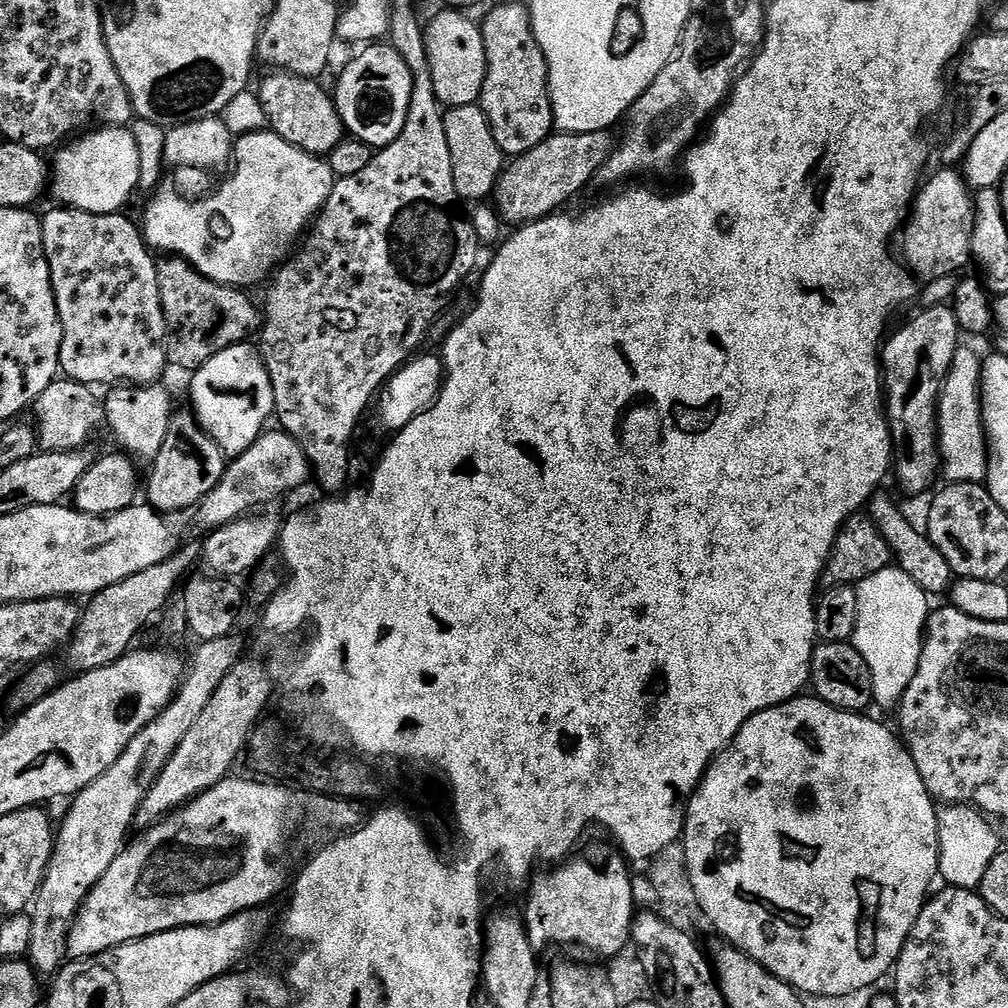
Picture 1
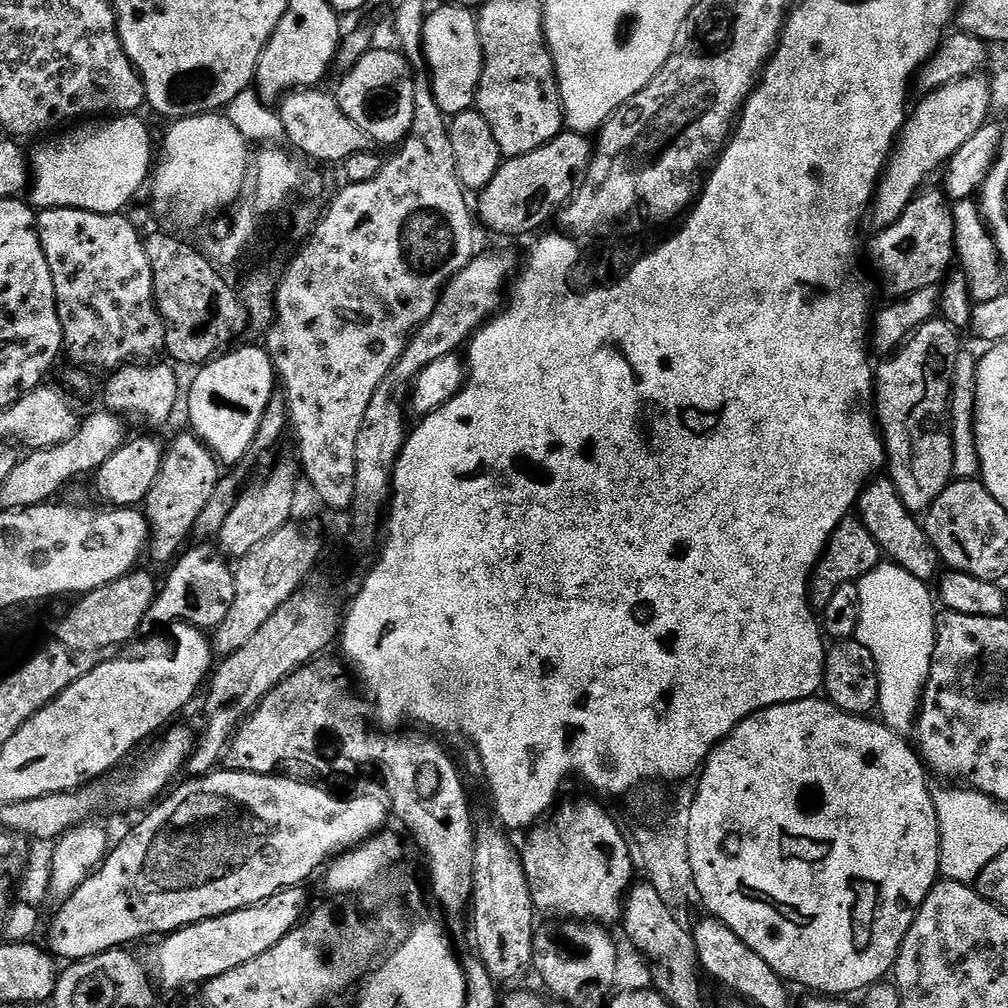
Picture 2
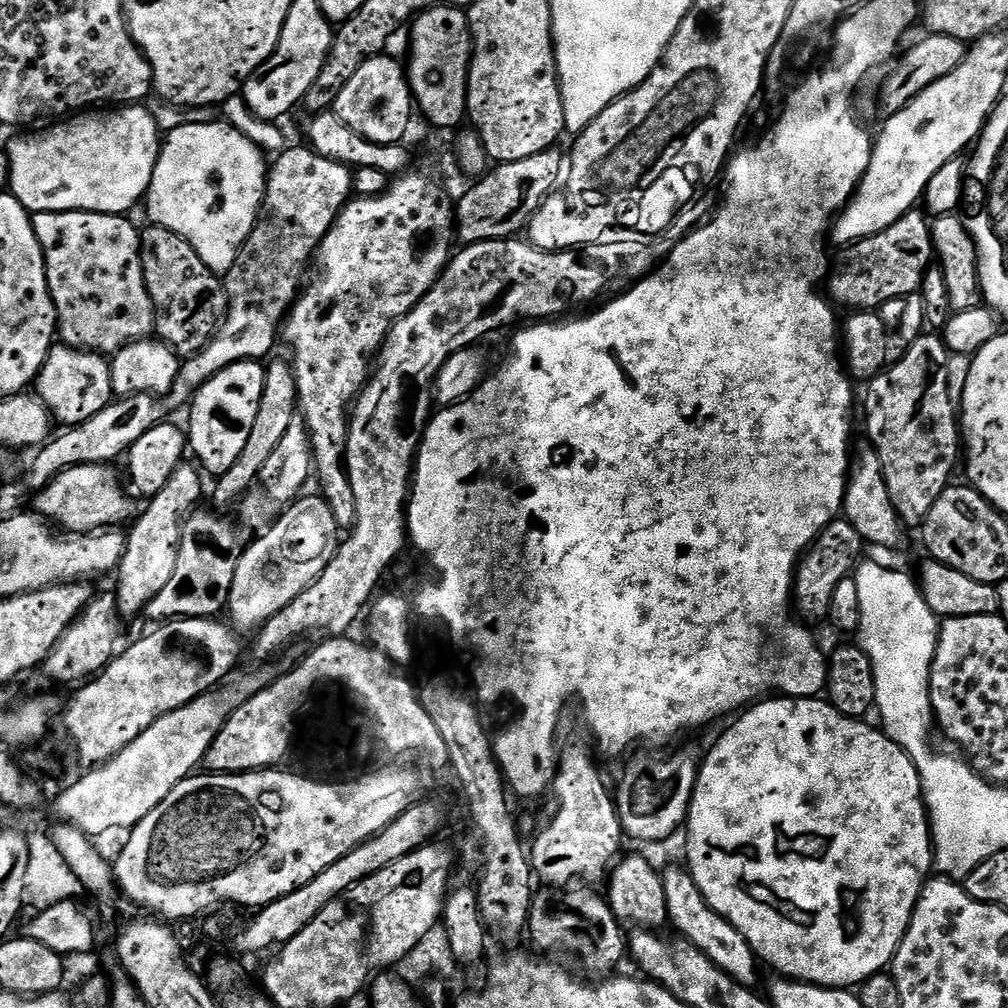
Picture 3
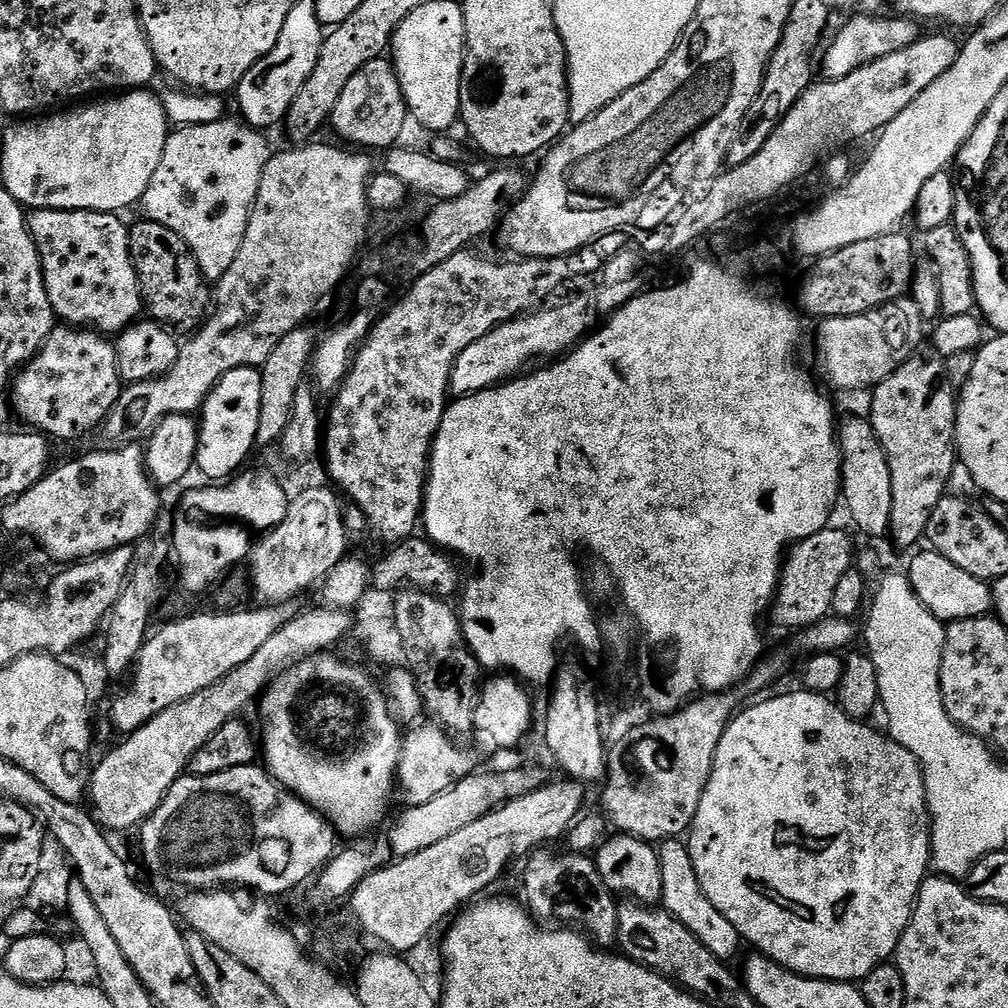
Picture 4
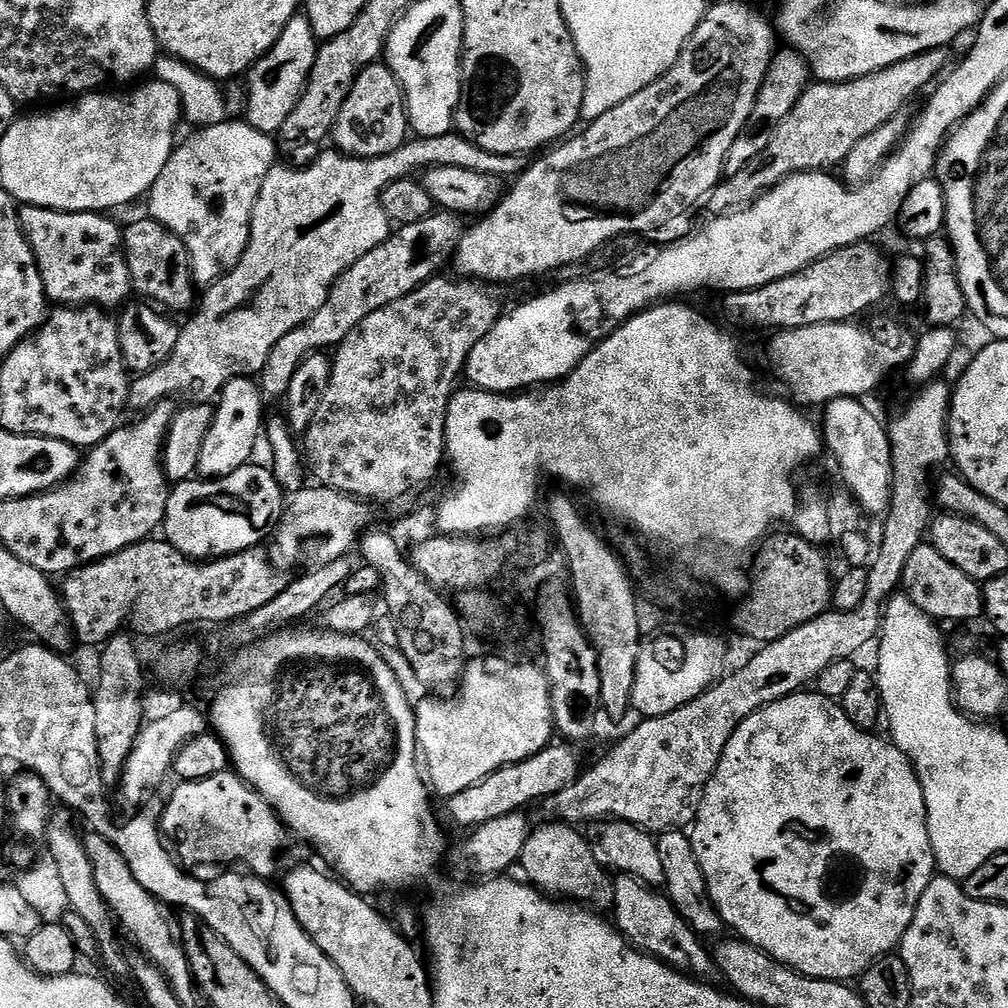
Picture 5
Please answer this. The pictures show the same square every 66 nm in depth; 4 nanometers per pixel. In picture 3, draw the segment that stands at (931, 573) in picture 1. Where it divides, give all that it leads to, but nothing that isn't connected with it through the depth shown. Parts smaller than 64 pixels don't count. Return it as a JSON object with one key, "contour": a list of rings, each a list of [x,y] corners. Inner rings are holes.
{"contour":[[[865,446],[855,453],[848,474],[848,490],[844,495],[843,519],[858,530],[865,545],[876,548],[900,548],[904,544],[906,525],[901,520],[894,502],[890,502],[890,490],[886,486],[886,474],[875,448]]]}

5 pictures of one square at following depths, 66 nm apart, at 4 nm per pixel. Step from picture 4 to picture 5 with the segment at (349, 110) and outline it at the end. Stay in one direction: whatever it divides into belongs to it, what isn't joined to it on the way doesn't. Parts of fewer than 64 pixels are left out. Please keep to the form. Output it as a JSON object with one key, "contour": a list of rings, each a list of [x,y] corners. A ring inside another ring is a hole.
{"contour":[[[387,63],[368,65],[358,74],[346,102],[336,119],[331,139],[345,156],[363,156],[365,160],[385,156],[401,148],[409,139],[408,105],[404,102],[404,90],[396,81]]]}

